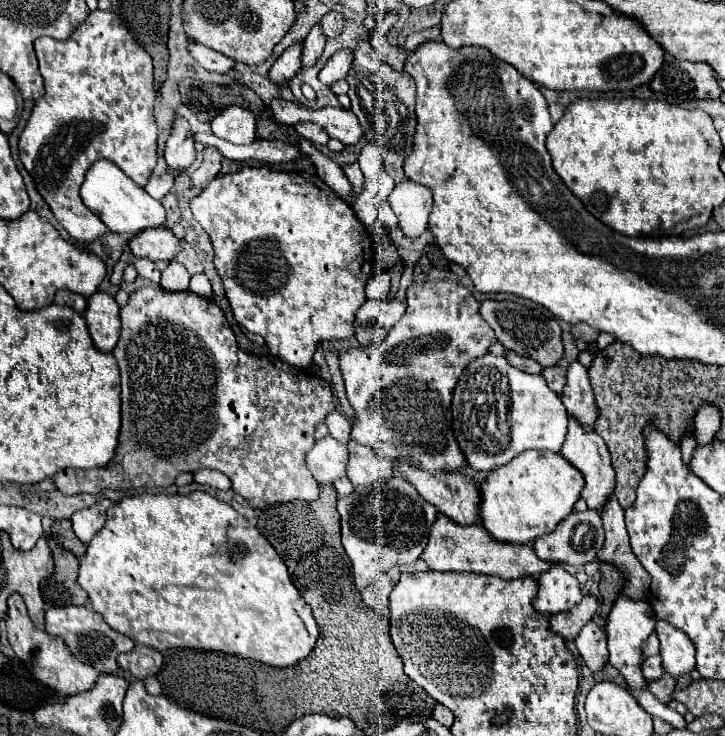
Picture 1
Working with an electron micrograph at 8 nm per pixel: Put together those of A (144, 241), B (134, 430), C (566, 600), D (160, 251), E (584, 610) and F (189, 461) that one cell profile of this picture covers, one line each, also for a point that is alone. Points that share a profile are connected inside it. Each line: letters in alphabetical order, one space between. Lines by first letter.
A D
B F
C
E

